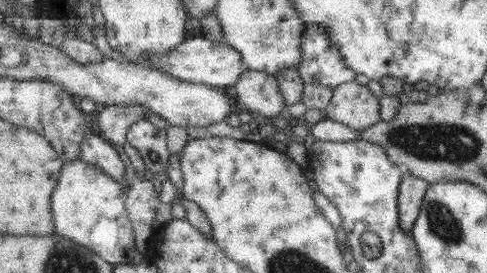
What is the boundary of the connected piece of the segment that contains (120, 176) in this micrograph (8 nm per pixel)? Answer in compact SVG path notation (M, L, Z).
M89 134L82 146L82 157L118 182L125 179L125 163L119 157L117 149L103 135Z

